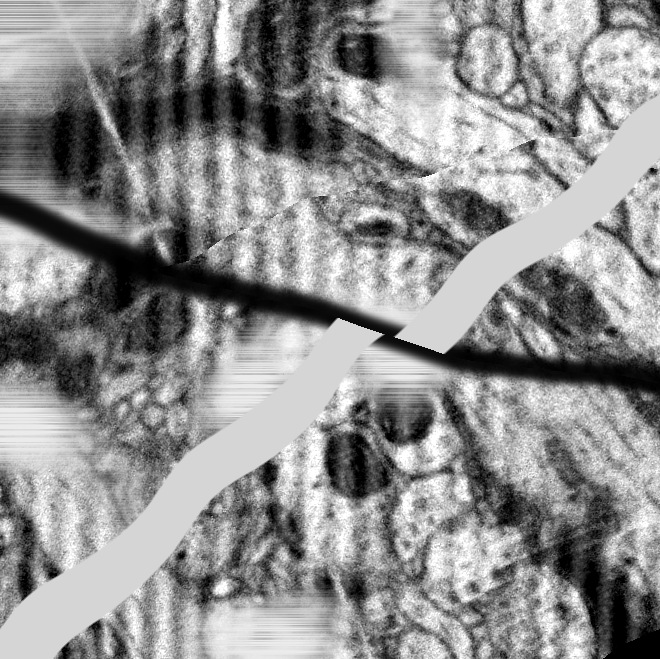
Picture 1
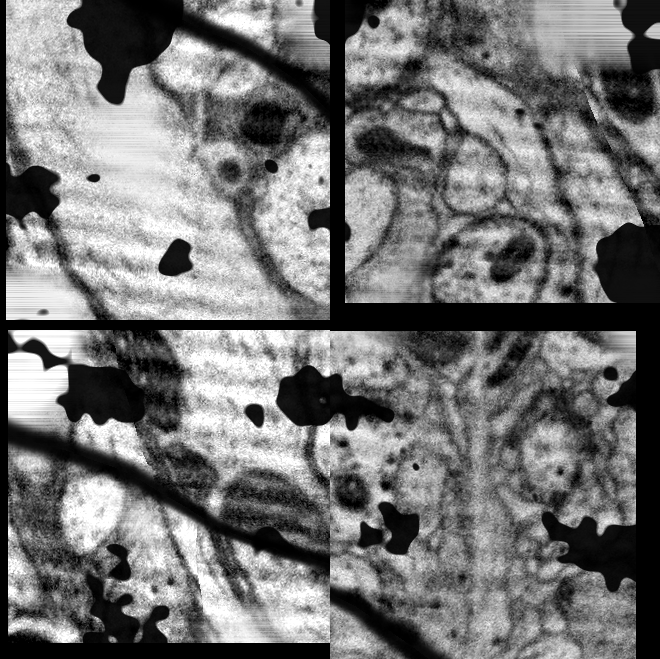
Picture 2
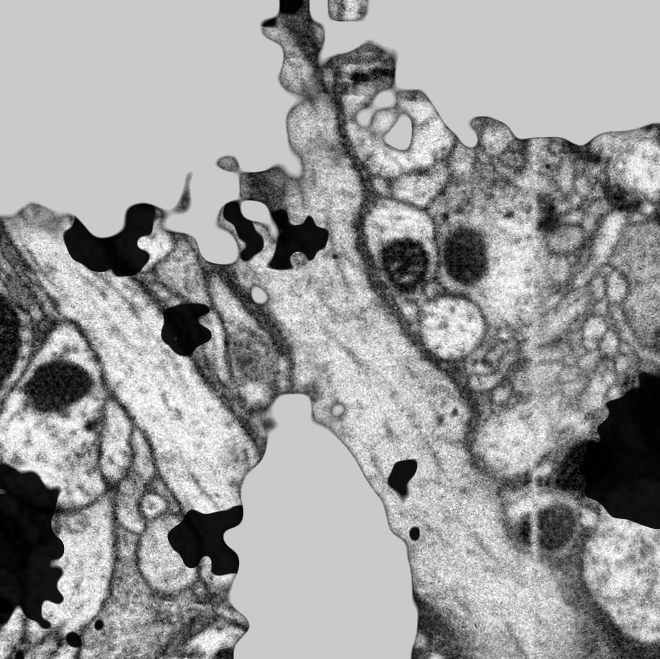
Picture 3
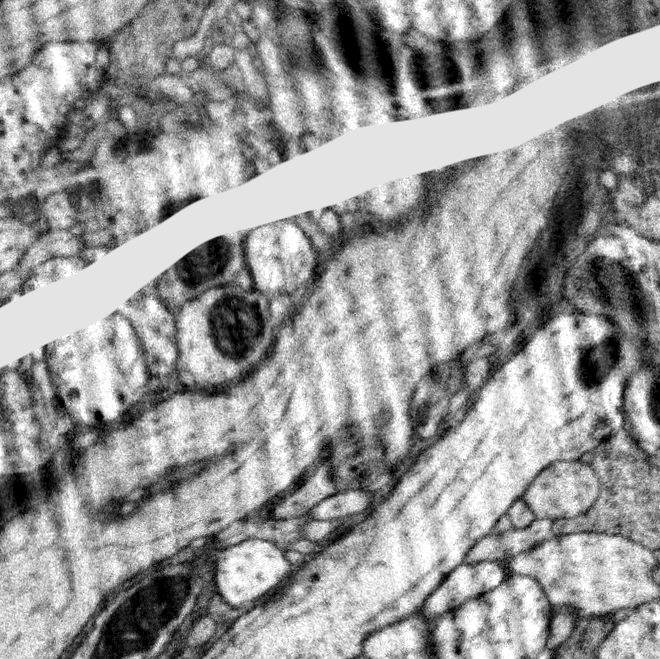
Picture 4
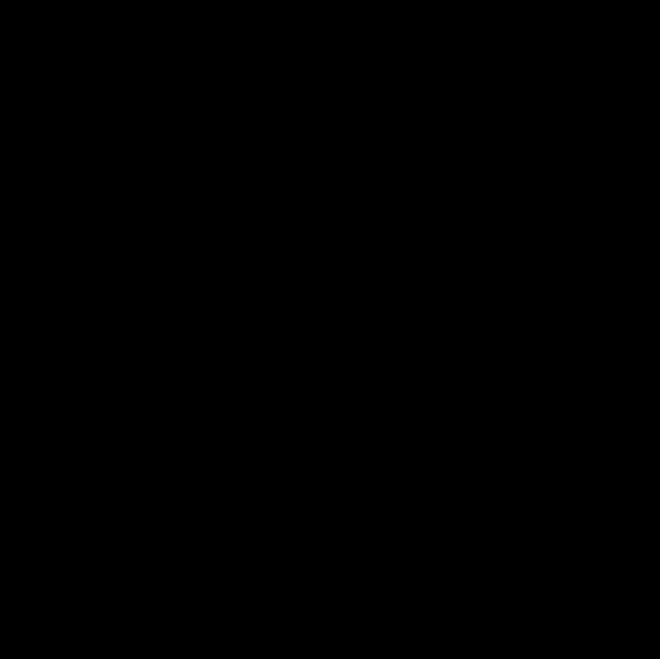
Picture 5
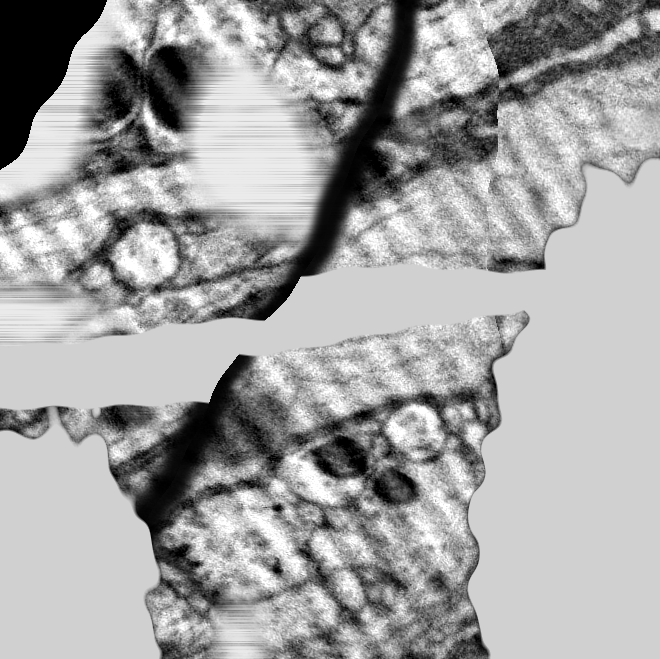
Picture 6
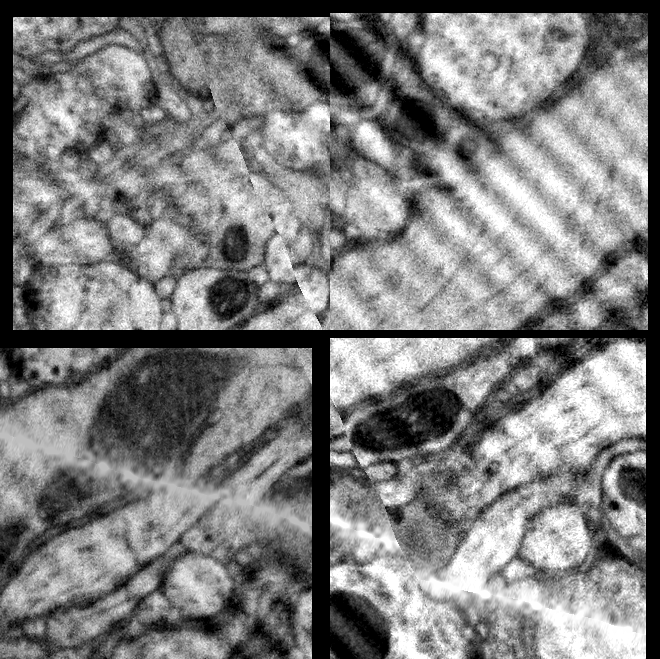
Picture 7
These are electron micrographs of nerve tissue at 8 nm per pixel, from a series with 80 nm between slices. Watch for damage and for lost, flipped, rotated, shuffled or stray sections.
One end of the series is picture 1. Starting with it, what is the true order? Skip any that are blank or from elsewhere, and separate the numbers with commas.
1, 4, 3, 6, 7, 2

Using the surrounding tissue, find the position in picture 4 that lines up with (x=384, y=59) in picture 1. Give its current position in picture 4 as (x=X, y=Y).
(x=584, y=389)

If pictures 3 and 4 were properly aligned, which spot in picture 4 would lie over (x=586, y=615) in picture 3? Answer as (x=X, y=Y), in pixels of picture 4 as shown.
(x=514, y=21)

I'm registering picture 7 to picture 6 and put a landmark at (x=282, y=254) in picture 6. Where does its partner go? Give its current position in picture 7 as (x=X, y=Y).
(x=280, y=479)

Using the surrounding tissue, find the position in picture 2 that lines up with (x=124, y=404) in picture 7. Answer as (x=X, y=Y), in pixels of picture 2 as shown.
(x=288, y=506)

